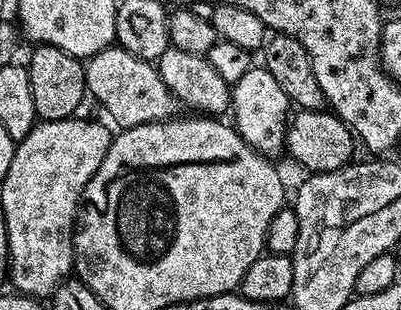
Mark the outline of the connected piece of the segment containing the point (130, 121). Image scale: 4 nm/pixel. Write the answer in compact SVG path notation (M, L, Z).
M115 44L84 62L84 85L91 101L93 98L120 128L166 122L177 113L175 110L178 110L176 98L170 88L162 84L162 76L156 71L155 65Z

